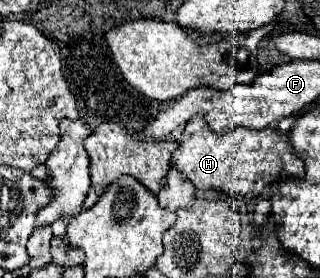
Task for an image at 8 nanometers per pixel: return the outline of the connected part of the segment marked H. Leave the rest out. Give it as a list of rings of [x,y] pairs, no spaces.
[[[200,116],[192,118],[186,124],[180,138],[180,146],[176,154],[172,154],[170,164],[182,170],[194,186],[202,190],[224,190],[236,198],[242,198],[248,192],[258,196],[264,184],[276,182],[282,176],[304,178],[304,162],[300,162],[300,158],[292,154],[288,134],[280,132],[278,128],[246,130],[242,126],[224,134],[216,134],[214,130],[208,130],[208,122],[204,122],[204,118]]]

